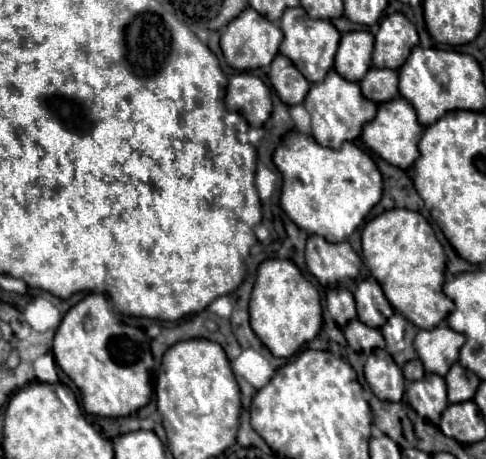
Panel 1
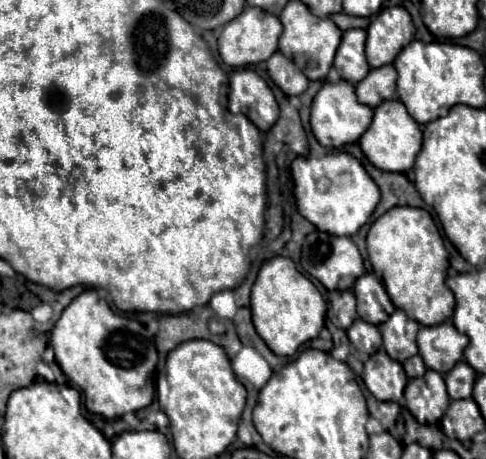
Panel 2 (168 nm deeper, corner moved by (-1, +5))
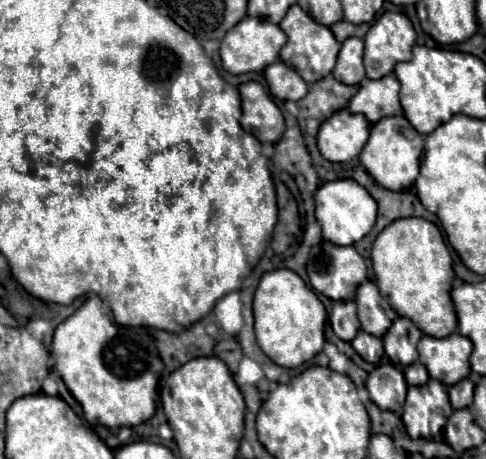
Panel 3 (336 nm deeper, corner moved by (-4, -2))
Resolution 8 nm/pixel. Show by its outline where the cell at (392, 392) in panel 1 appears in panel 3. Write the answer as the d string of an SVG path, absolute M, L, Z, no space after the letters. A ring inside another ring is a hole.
M392 364L376 366L368 374L366 388L370 392L370 400L380 410L390 410L396 414L402 412L402 404L404 404L406 390L408 390L408 384L404 380L402 370L394 368Z

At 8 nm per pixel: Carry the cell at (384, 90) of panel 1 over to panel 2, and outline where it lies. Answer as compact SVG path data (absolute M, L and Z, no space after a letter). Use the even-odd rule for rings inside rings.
M383 65L379 69L371 69L367 77L355 85L355 91L359 101L377 107L381 101L395 97L395 83L397 83L395 67Z

